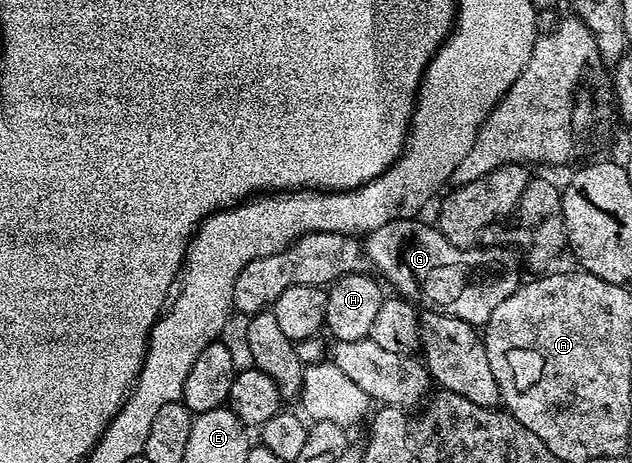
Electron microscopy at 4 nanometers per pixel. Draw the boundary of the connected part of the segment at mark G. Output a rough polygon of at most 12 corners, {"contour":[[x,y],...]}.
{"contour":[[420,218],[367,233],[403,299],[473,326],[520,288],[508,246],[459,248]]}

